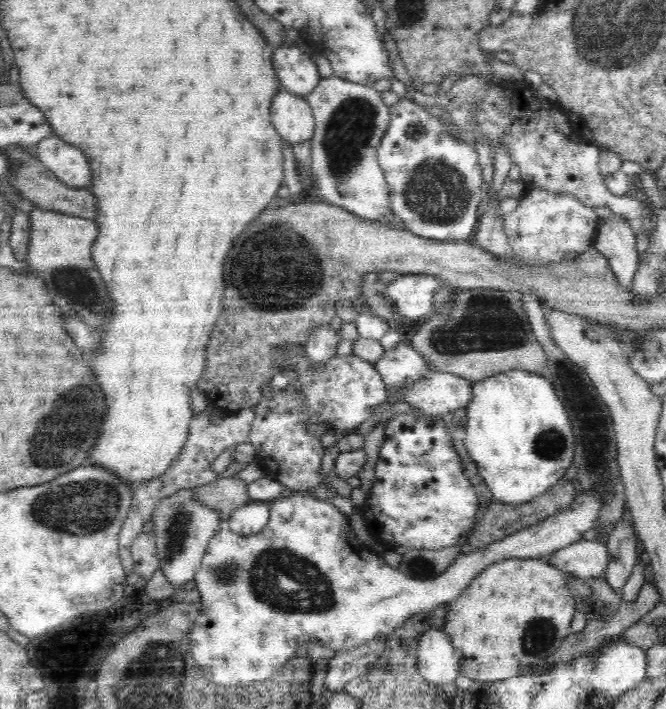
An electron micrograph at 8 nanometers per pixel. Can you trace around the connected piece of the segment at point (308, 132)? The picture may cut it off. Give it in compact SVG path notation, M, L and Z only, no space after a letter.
M280 89L270 108L272 124L285 143L294 146L313 137L316 122L304 96Z

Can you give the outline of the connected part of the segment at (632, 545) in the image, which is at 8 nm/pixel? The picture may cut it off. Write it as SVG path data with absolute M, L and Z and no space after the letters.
M631 513L625 514L615 524L606 541L610 562L606 568L605 579L610 588L620 595L628 576L632 574L641 549Z

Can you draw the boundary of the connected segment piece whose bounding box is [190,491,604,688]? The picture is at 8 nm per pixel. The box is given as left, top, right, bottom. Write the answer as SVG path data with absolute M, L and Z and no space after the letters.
M291 491L272 500L268 524L258 534L242 536L224 526L210 540L201 567L193 578L202 600L202 608L190 631L194 660L206 680L220 686L243 688L278 674L300 646L307 646L314 640L318 640L320 646L336 651L358 648L380 636L387 638L414 614L430 613L440 604L458 598L491 564L510 558L546 559L556 550L582 539L584 532L594 528L602 506L604 491L577 494L566 510L476 552L458 554L446 572L436 578L420 580L390 567L381 554L363 545L350 529L348 516L339 508L304 491Z

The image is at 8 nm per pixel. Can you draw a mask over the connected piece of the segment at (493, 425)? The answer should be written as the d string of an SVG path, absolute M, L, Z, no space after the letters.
M520 369L496 372L494 376L473 384L473 398L466 409L464 446L470 459L476 463L488 490L492 492L493 502L526 504L565 479L564 473L572 467L574 459L574 433L554 385L544 375Z

